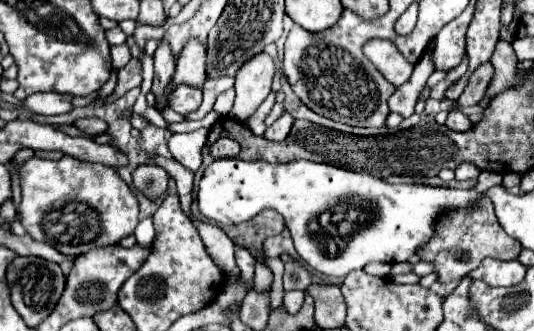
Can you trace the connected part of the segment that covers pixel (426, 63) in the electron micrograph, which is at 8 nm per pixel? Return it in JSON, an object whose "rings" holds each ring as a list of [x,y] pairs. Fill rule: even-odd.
{"rings":[[[426,49],[424,55],[418,59],[412,77],[392,93],[392,97],[388,101],[390,111],[400,113],[402,117],[410,117],[414,113],[414,105],[416,105],[420,93],[424,91],[426,81],[434,73],[434,69],[436,67],[432,65],[432,49]]]}

